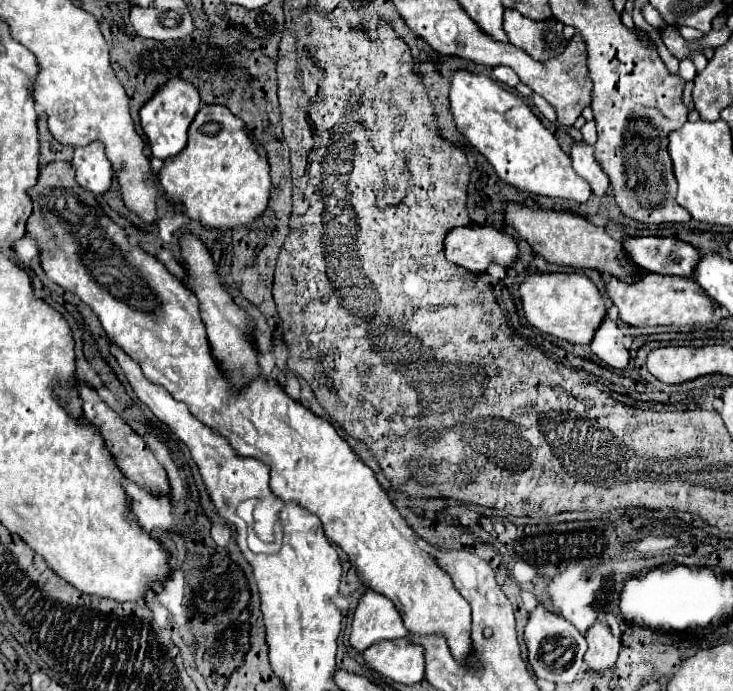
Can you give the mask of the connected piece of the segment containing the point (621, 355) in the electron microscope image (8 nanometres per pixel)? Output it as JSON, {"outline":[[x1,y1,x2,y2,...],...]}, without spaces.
{"outline":[[603,318,599,330,595,330,595,338,589,344,591,352,603,360,611,368,625,368,629,364,629,350,623,344,623,332,617,322]]}

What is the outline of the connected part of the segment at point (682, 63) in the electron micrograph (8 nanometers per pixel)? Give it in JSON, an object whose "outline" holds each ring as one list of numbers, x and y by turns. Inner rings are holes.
{"outline":[[683,58,679,60,679,76,687,82,687,80,693,80,697,76,697,70,695,70,695,64,691,58]]}

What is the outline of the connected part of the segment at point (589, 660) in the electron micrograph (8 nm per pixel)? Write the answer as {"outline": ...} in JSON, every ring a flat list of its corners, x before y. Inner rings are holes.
{"outline":[[595,622,587,634,587,652,585,652,585,664,591,672,603,674,611,670,619,656,619,640,611,634,611,628,607,622]]}

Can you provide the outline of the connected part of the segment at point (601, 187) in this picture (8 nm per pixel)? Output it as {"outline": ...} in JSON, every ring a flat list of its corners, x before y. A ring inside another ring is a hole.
{"outline":[[575,142,571,146,571,152,569,152,571,160,573,160,573,168,575,172,585,178,589,184,591,184,591,190,595,194,605,194,607,188,609,188,609,178,607,174,603,172,603,168,599,166,597,158,595,158,595,150,593,146,589,146,587,142]]}

